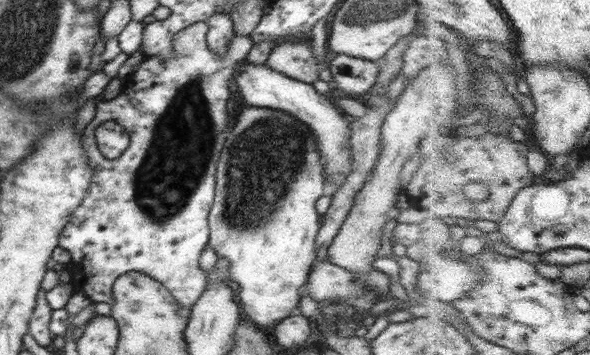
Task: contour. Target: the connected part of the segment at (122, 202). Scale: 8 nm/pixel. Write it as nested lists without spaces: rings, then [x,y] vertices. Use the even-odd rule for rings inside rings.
[[[206,21],[195,22],[187,28],[183,28],[182,31],[175,34],[173,40],[173,56],[169,60],[161,60],[161,58],[155,58],[155,56],[146,57],[139,65],[138,69],[130,75],[131,80],[129,86],[119,93],[119,96],[113,98],[113,100],[101,101],[95,106],[96,114],[94,118],[89,122],[84,131],[83,136],[83,148],[87,152],[87,160],[91,164],[92,178],[90,186],[87,188],[86,195],[83,198],[82,204],[75,210],[74,215],[68,220],[67,226],[63,229],[61,235],[59,235],[58,247],[66,249],[73,260],[67,264],[71,273],[71,284],[74,287],[74,291],[85,293],[93,303],[107,302],[107,304],[113,304],[113,284],[115,280],[122,274],[131,271],[143,272],[147,276],[160,282],[165,288],[171,290],[175,302],[179,304],[179,307],[185,309],[192,309],[197,300],[205,288],[207,288],[207,273],[199,265],[204,249],[208,248],[210,230],[208,224],[208,217],[214,202],[215,195],[215,168],[217,168],[217,160],[221,151],[223,150],[225,141],[227,141],[228,131],[231,129],[231,120],[229,112],[227,112],[227,102],[231,98],[230,80],[234,72],[235,64],[246,59],[249,51],[252,49],[254,43],[250,36],[243,36],[243,34],[237,34],[234,32],[229,40],[229,48],[227,52],[221,56],[217,56],[213,50],[208,47],[206,42],[206,35],[208,32],[208,25]],[[107,121],[117,121],[119,125],[125,127],[125,131],[130,136],[130,144],[127,146],[127,150],[115,158],[115,160],[109,160],[109,158],[103,156],[98,148],[96,138],[94,136],[95,129],[101,125],[101,123]]]

